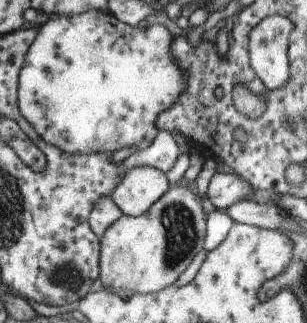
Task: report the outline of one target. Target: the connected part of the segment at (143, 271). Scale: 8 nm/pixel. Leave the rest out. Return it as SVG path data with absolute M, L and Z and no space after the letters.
M188 188L168 189L146 212L138 216L121 214L98 239L98 278L108 290L152 294L175 283L193 257L203 249L205 214Z

